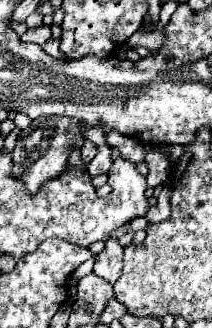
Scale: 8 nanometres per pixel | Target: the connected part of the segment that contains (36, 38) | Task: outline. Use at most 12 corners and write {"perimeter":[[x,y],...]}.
{"perimeter":[[48,25],[28,29],[20,35],[22,41],[44,45],[52,33]]}

